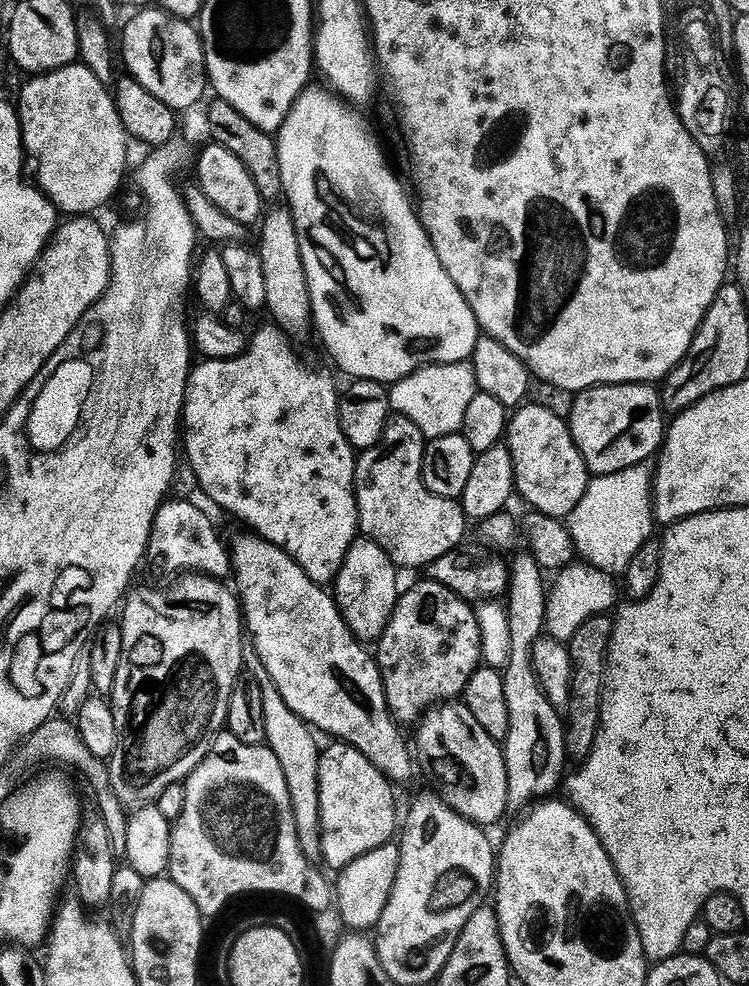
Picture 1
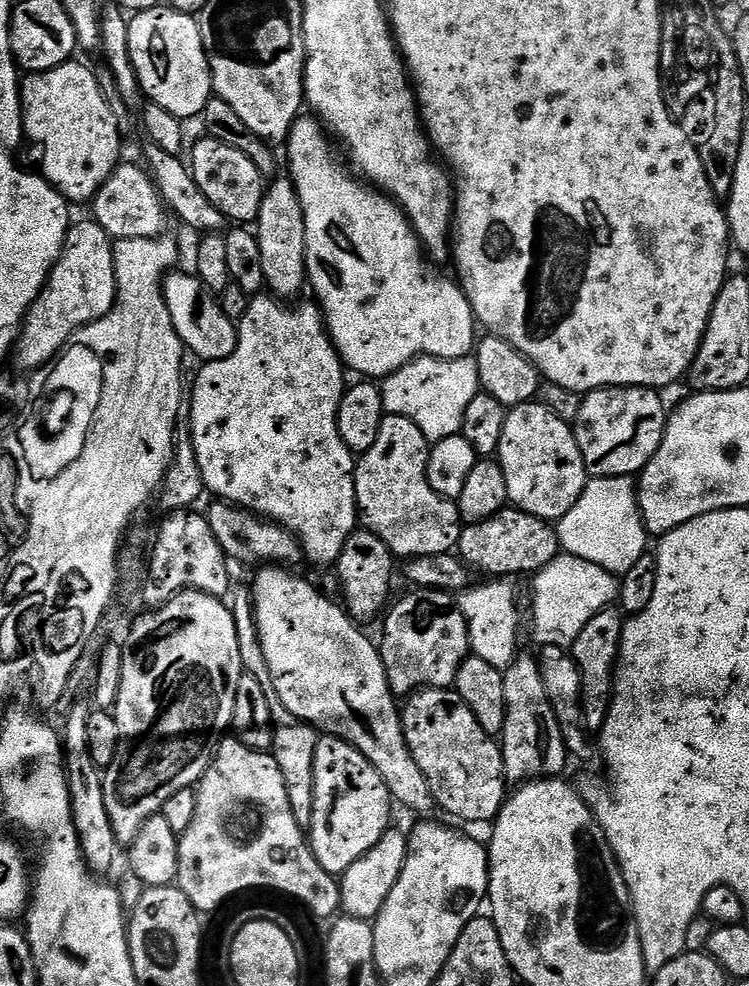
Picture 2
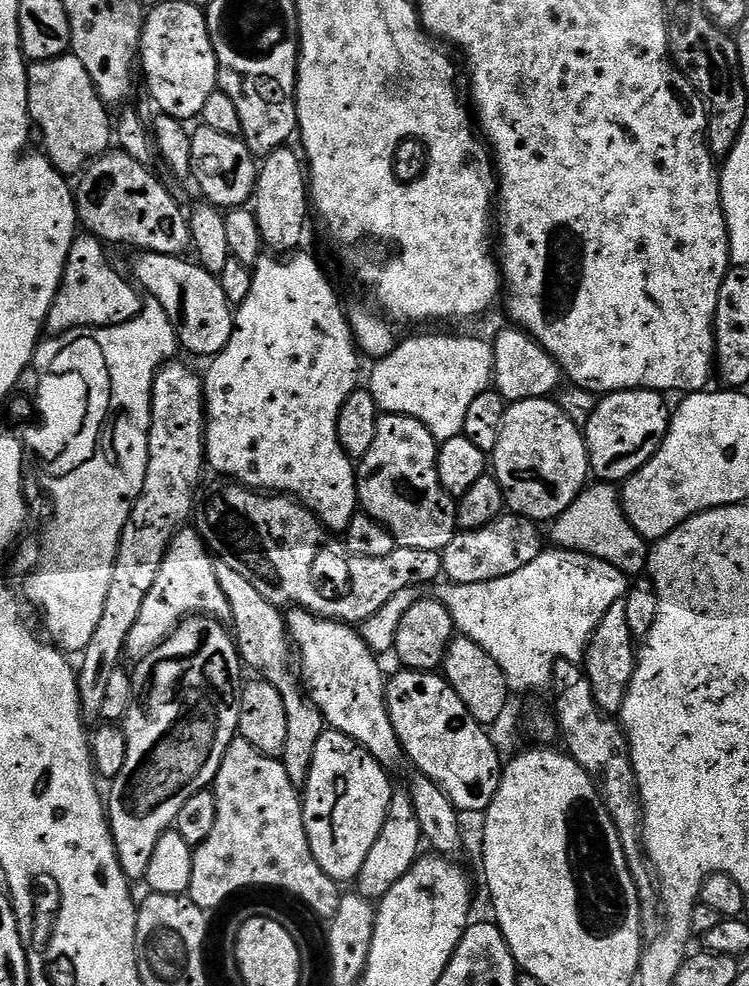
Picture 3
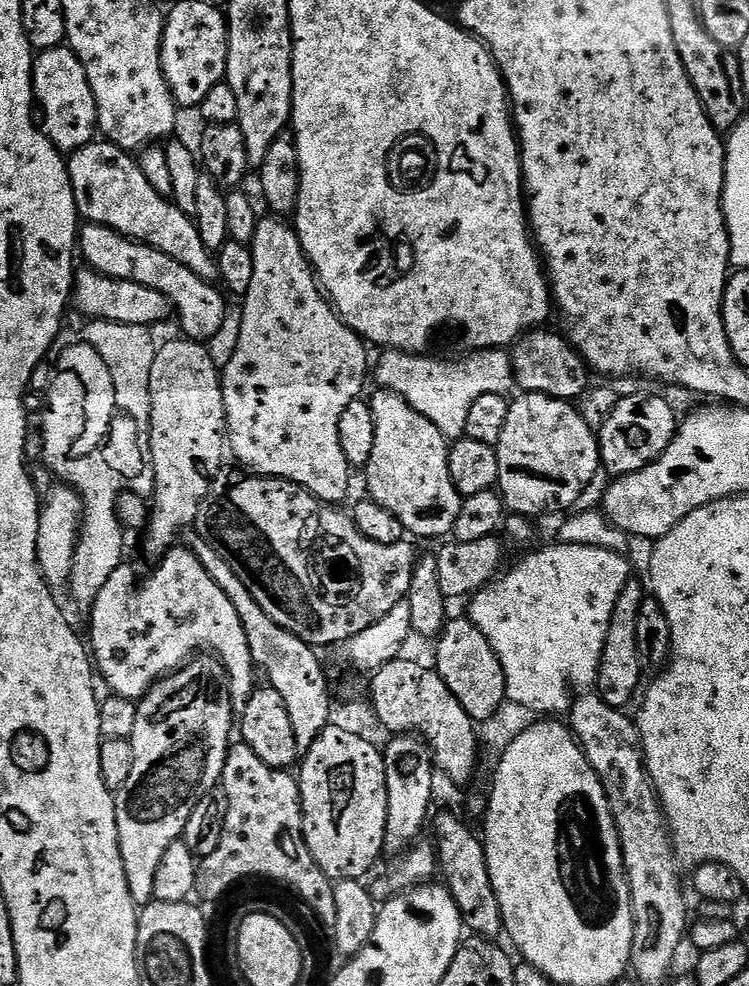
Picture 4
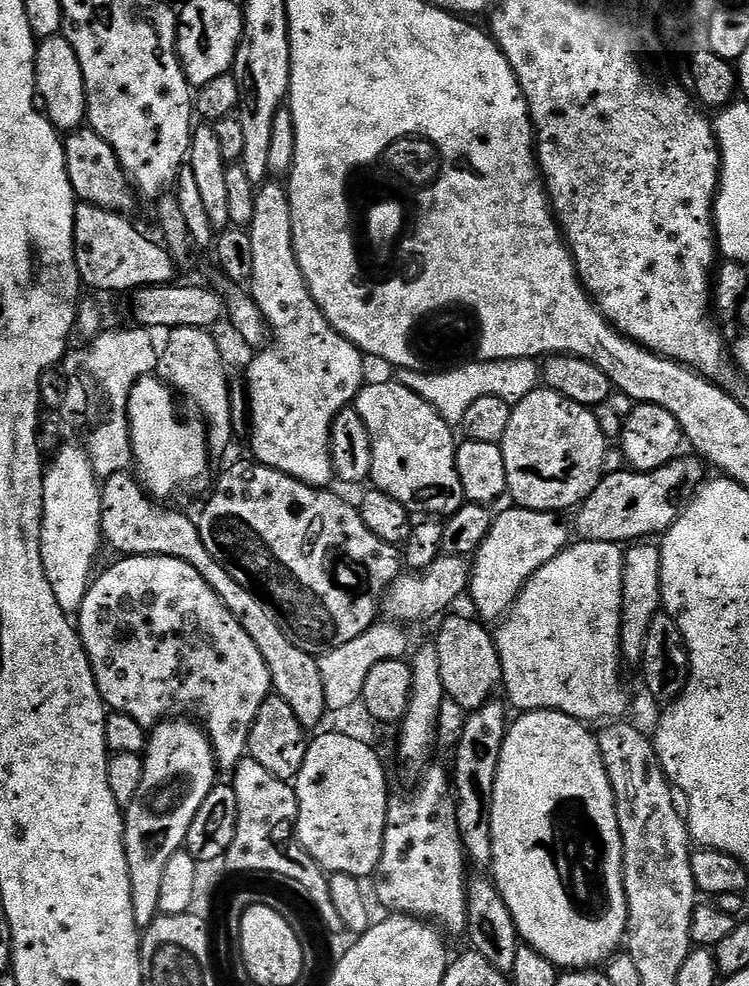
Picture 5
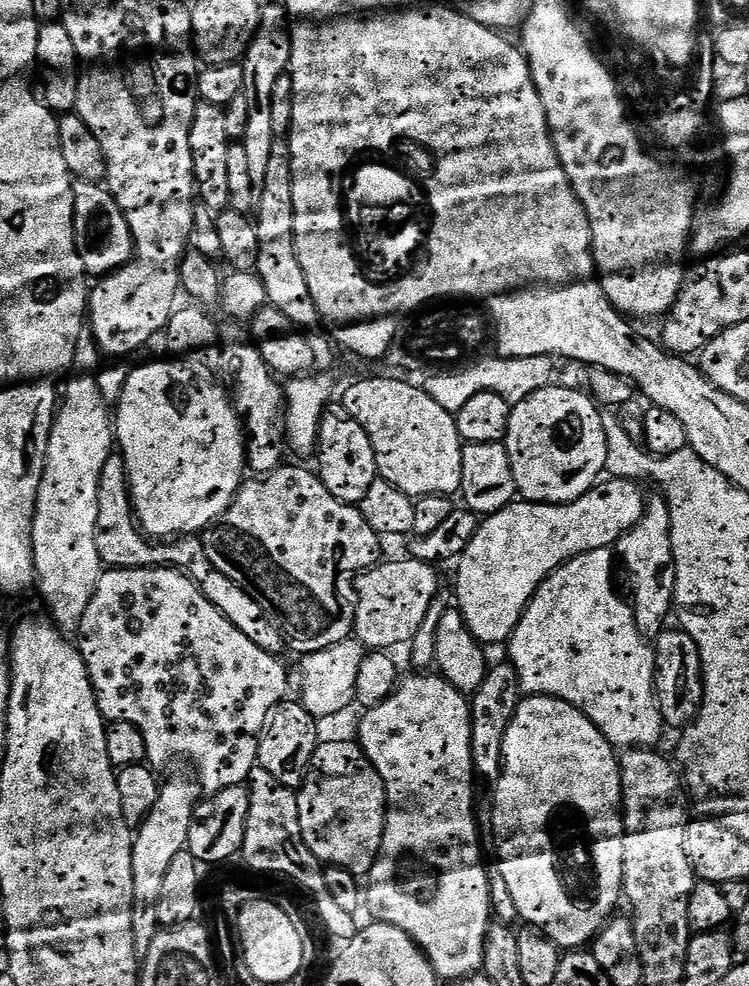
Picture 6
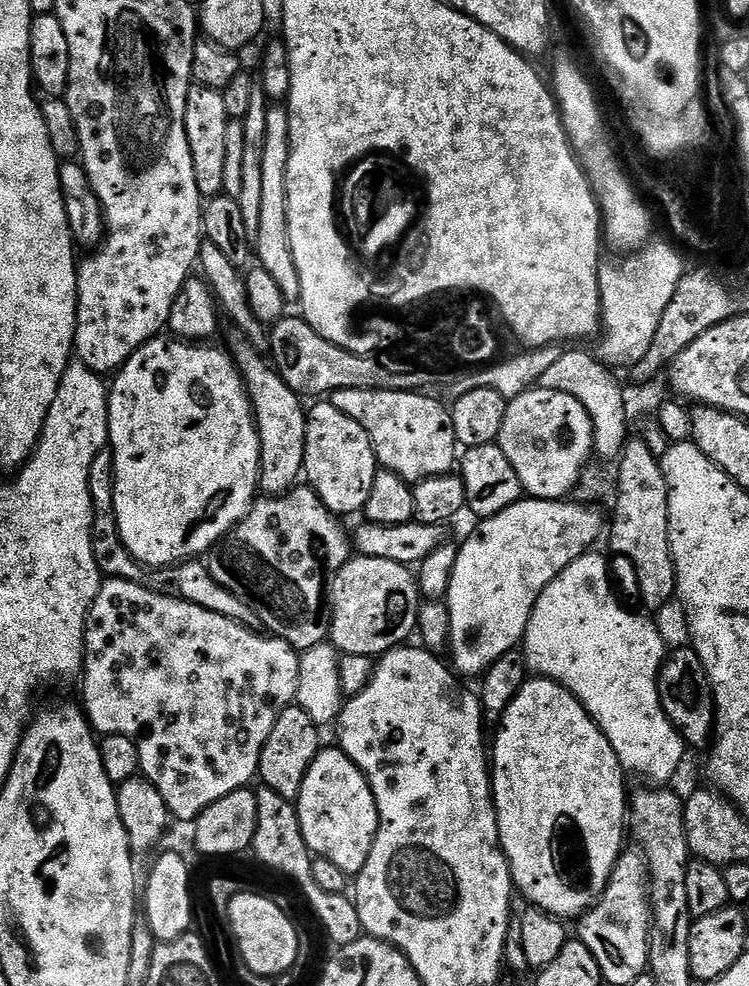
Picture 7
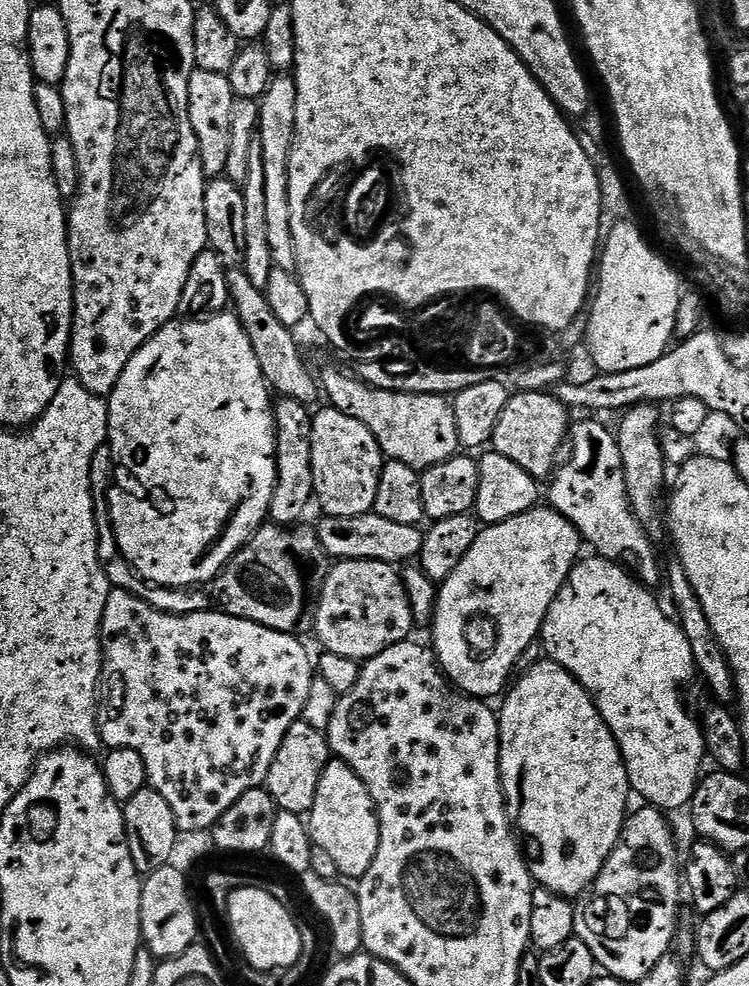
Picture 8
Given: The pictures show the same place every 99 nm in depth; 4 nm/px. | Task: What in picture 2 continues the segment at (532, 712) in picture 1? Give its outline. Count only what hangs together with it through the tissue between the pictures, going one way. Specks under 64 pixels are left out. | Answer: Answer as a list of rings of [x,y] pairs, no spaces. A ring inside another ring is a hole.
[[[517,655],[509,668],[503,669],[505,684],[505,724],[502,733],[504,777],[512,786],[529,780],[556,778],[570,763],[568,747],[564,744],[558,718],[546,698],[537,657]]]

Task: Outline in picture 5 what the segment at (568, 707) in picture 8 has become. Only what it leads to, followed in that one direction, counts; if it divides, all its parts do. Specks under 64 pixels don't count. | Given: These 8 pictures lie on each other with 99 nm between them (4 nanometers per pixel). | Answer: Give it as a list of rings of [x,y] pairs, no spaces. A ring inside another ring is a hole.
[[[554,710],[526,712],[517,717],[516,721],[513,719],[507,725],[501,757],[498,758],[497,778],[494,782],[492,811],[489,818],[493,844],[490,876],[513,916],[513,926],[517,930],[519,939],[527,947],[538,950],[538,954],[542,954],[561,970],[592,970],[603,965],[619,949],[616,948],[619,944],[621,947],[628,930],[628,903],[624,889],[624,847],[616,817],[614,790],[610,786],[610,778],[602,762],[602,754],[596,741],[597,733],[591,732],[588,729],[591,727],[585,721],[576,720],[570,714],[562,714]]]

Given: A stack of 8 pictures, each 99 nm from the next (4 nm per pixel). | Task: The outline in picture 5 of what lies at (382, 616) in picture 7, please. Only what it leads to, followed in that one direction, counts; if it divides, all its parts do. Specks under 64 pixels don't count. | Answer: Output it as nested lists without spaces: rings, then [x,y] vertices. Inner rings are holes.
[[[441,554],[430,567],[402,574],[390,585],[382,601],[383,615],[404,626],[415,620],[428,620],[446,611],[460,595],[463,597],[468,591],[469,579],[470,564],[465,557]]]

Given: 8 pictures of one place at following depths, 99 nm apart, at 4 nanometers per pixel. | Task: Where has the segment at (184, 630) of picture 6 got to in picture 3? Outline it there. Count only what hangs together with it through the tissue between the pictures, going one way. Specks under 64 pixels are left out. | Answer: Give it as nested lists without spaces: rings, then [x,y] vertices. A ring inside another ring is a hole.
[[[185,526],[176,533],[162,562],[162,570],[158,570],[158,578],[154,578],[154,586],[150,586],[146,602],[142,602],[138,622],[134,622],[134,630],[130,630],[126,652],[129,657],[133,656],[133,661],[138,662],[143,656],[150,655],[190,616],[206,616],[221,622],[231,621],[230,602],[226,602],[226,594],[222,594],[222,586],[218,586],[218,574],[214,574],[216,563],[195,527]]]

